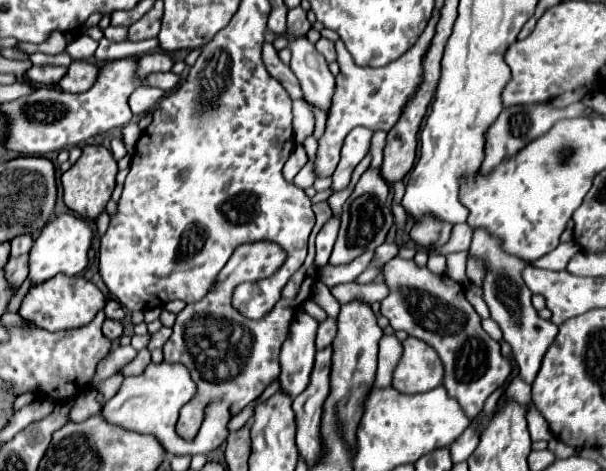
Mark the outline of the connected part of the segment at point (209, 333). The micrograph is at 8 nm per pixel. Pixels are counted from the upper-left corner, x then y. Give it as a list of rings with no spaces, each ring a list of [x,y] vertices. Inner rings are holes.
[[[327,201],[315,203],[313,211],[317,217],[317,223],[311,231],[307,259],[299,267],[299,271],[289,279],[289,283],[283,289],[281,299],[267,313],[267,317],[253,321],[241,315],[239,311],[235,311],[235,307],[231,305],[231,295],[239,283],[265,279],[267,275],[273,275],[284,263],[286,252],[275,243],[263,243],[263,241],[243,243],[243,247],[237,247],[235,253],[220,271],[215,285],[209,289],[207,297],[203,297],[197,303],[187,305],[177,315],[177,321],[173,325],[173,335],[163,345],[163,355],[167,363],[183,363],[199,387],[195,399],[189,401],[189,405],[181,409],[181,417],[177,423],[177,433],[183,435],[185,439],[195,437],[203,421],[203,407],[213,397],[223,397],[231,401],[231,413],[239,413],[247,403],[257,399],[271,381],[279,377],[279,351],[287,337],[289,323],[295,311],[309,299],[311,289],[317,281],[317,269],[313,267],[315,237],[317,237],[317,231],[323,227],[323,223],[331,219],[331,207]]]

